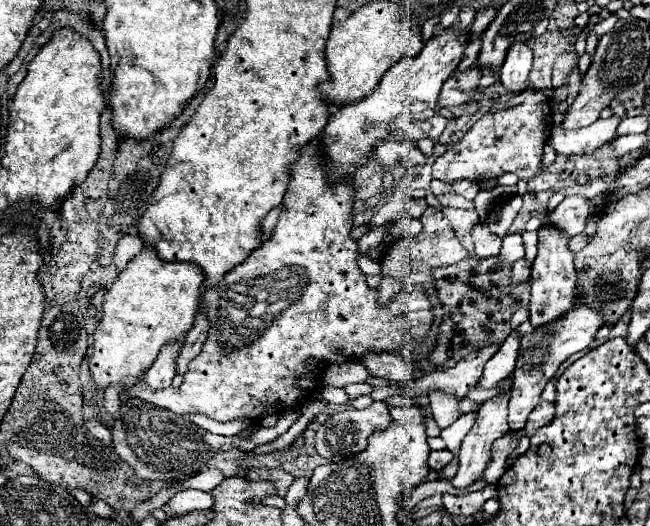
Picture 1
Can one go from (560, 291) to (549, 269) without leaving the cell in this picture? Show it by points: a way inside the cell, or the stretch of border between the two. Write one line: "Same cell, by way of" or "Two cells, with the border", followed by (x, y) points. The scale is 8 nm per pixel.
Same cell, by way of (562, 291)

